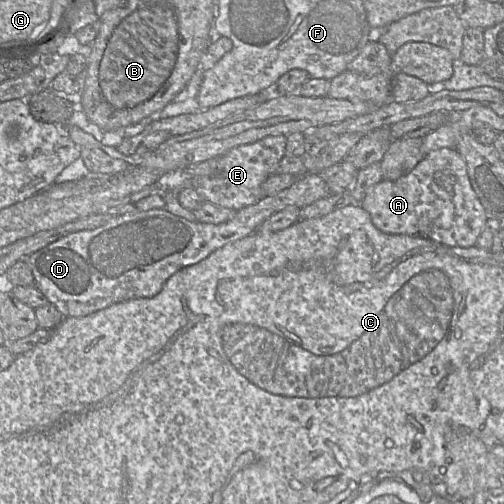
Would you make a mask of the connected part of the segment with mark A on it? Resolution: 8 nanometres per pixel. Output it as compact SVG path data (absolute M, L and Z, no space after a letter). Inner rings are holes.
M456 147L427 153L409 173L395 181L382 179L368 189L361 206L381 232L421 236L451 247L474 246L488 219Z

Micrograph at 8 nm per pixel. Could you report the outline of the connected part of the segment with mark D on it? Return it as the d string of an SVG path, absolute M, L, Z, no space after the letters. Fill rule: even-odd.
M306 173L298 177L290 187L275 195L263 197L255 204L238 209L231 219L220 224L189 221L171 213L166 208L113 215L103 226L63 236L32 253L26 261L35 279L34 286L56 306L64 317L84 317L115 303L156 296L161 292L165 282L177 271L202 261L228 243L249 236L274 213L287 206L297 206L301 209L329 194L329 188L320 174Z

